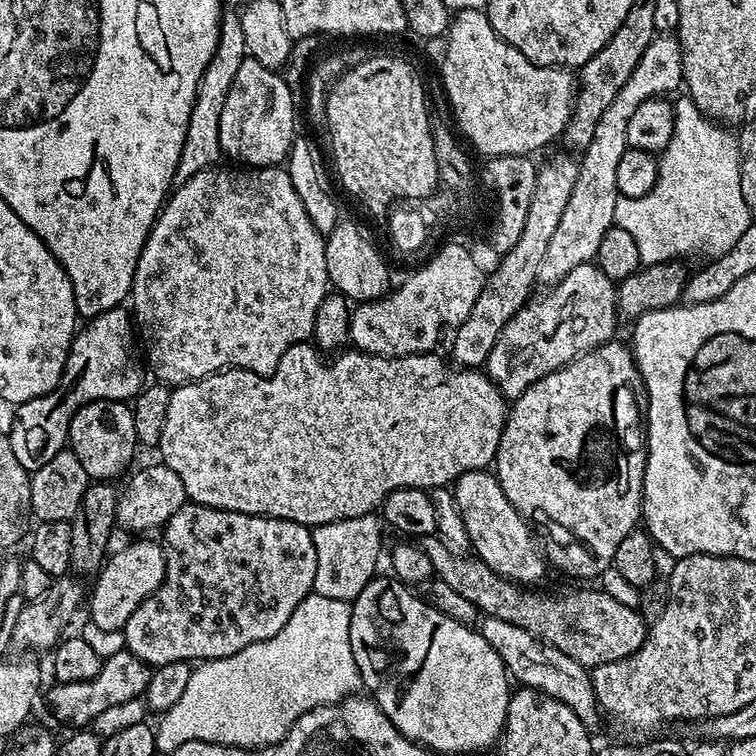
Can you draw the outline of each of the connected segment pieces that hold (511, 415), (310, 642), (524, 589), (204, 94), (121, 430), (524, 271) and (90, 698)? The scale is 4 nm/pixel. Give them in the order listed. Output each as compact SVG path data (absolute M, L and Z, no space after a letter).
M613 338L607 344L582 354L576 360L571 360L566 367L546 374L546 378L534 382L520 396L515 397L508 409L508 420L504 424L504 433L498 442L494 461L495 478L502 486L506 498L510 498L510 506L514 506L514 510L518 510L518 514L522 514L525 520L535 526L539 535L543 537L542 547L547 563L551 567L553 564L558 571L565 572L568 576L577 576L580 582L591 581L588 580L591 576L600 578L604 571L613 567L622 538L626 538L626 534L637 531L642 520L644 467L648 457L646 432L642 427L642 404L641 401L640 404L636 401L636 387L639 389L642 381L640 372L636 369L636 357L632 355L631 347L627 343L619 344L618 341L619 339Z
M312 592L298 602L294 614L290 614L286 626L282 626L274 638L254 642L246 646L246 650L238 650L238 654L230 654L226 658L197 663L182 698L162 713L160 725L155 725L157 753L170 754L178 750L178 746L186 746L186 742L195 740L235 748L265 748L286 738L302 714L359 693L362 688L360 671L354 662L354 650L350 650L351 617L352 605L349 601L324 598Z
M435 534L419 537L418 543L430 558L438 579L446 582L450 590L458 590L462 598L474 602L484 616L502 618L510 626L522 626L522 630L562 650L562 654L570 654L574 662L589 670L634 654L648 637L649 625L637 609L622 605L604 591L588 588L592 586L580 586L577 592L536 592L540 590L502 578L475 555L452 554L450 546Z
M236 10L234 12L225 11L220 18L220 37L218 38L218 46L214 50L214 58L210 58L210 66L206 66L206 70L202 74L200 85L196 91L194 110L190 110L190 126L186 126L186 142L182 142L182 158L178 158L178 166L176 167L177 181L183 182L194 178L194 174L213 167L219 161L216 159L221 158L219 123L222 106L226 102L226 94L230 90L238 66L247 56L246 34L242 34L240 12Z
M92 400L83 404L70 422L68 444L70 451L78 454L89 481L112 482L117 479L115 476L123 477L133 467L132 459L138 449L131 407L122 400Z
M556 156L544 165L539 165L534 198L530 198L530 214L526 214L526 226L522 226L522 238L518 238L512 249L499 257L500 265L485 279L482 294L478 294L478 302L474 302L466 322L462 322L459 328L455 329L453 336L456 337L452 340L452 356L450 355L453 365L483 369L506 322L510 322L510 318L514 318L514 314L528 303L533 295L532 288L537 287L536 275L538 266L542 266L542 254L546 254L546 242L550 242L554 229L566 210L566 202L574 191L579 169L579 163L568 156Z
M127 650L116 652L113 656L103 657L98 674L86 682L53 683L48 692L48 712L60 724L73 724L73 729L83 729L91 725L102 710L119 706L121 702L130 702L130 698L143 697L151 677L149 665L143 664L134 653Z

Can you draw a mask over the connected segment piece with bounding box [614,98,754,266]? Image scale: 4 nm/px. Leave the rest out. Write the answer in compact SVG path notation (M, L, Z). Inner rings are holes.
M681 98L674 104L674 134L670 138L670 142L665 146L663 152L659 153L658 163L656 165L656 181L648 194L642 194L642 198L626 198L622 196L614 206L614 218L616 219L615 227L627 230L634 237L634 243L638 246L638 254L640 255L641 265L649 264L665 264L671 260L677 262L683 261L683 256L704 256L703 258L715 258L726 254L726 250L730 250L730 246L734 246L734 242L738 242L738 238L742 238L742 234L746 234L746 230L753 224L754 218L750 214L750 210L746 206L746 198L742 198L742 174L740 173L740 142L735 135L732 136L727 132L723 123L709 120L704 115L704 111L698 107L694 101Z

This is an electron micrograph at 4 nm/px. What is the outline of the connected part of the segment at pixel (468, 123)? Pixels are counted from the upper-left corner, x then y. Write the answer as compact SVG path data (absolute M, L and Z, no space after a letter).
M462 8L459 9L451 17L448 31L446 33L448 45L442 57L440 72L444 75L444 92L448 95L448 104L452 107L452 112L456 115L456 120L460 123L459 131L464 131L463 139L473 144L478 151L484 152L485 157L489 156L528 156L536 152L539 148L547 146L551 140L559 141L564 135L564 128L568 125L568 119L572 116L574 101L576 99L577 81L574 79L573 73L566 68L547 68L546 66L538 66L534 62L530 62L530 58L526 58L526 54L522 54L518 50L514 50L514 46L510 46L510 42L506 42L496 33L494 26L490 26L490 18L487 11L479 8Z

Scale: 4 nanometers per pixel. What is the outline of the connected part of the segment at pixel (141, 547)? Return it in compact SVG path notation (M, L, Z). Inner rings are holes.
M152 538L133 539L136 541L126 545L121 552L113 551L95 577L96 585L90 588L86 608L92 611L91 623L102 630L123 629L126 618L130 618L140 603L154 594L154 590L158 590L158 586L164 582L164 549L157 541L155 544L148 539Z

